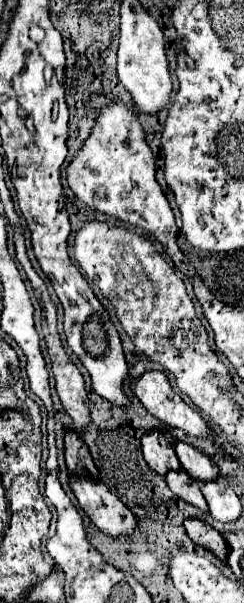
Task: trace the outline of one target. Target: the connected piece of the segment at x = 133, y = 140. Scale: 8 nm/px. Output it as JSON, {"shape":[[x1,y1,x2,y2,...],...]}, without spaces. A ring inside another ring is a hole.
{"shape":[[109,101,101,109,89,137,67,167,67,183,75,197,91,209,117,217,129,225,133,223,135,227,155,235,171,255,173,263,183,271,183,253,175,243,175,217,159,183,155,181,155,157,145,141,145,131,137,113,123,101],[131,207,135,207,133,213]]}

